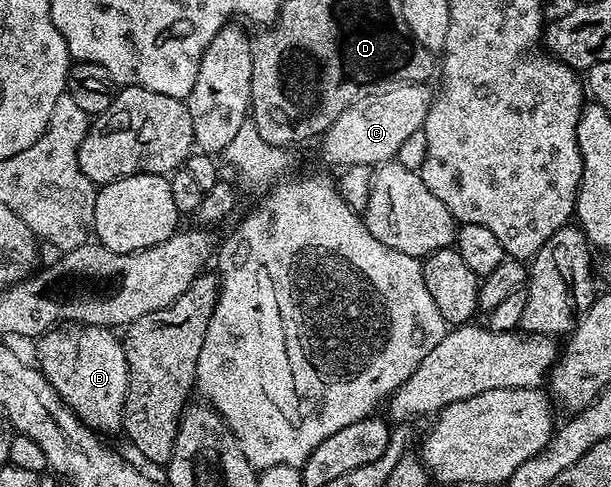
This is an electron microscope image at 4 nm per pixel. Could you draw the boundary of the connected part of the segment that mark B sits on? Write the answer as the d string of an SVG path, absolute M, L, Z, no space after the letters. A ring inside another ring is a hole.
M64 322L40 334L37 345L37 365L68 409L96 432L118 431L127 391L127 361L120 335L105 326Z

